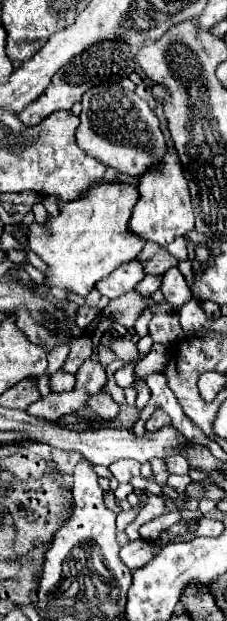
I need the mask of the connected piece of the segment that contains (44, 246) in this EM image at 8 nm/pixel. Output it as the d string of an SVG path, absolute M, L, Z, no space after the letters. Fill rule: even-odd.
M96 185L82 199L64 203L58 217L48 215L46 223L32 223L28 227L28 245L48 267L42 281L46 291L32 289L32 293L52 305L68 299L68 293L86 297L96 281L108 277L122 263L132 261L144 247L142 239L136 239L136 235L128 235L126 231L132 207L136 205L136 195L136 185Z

